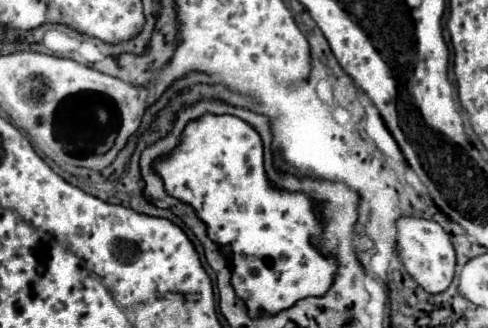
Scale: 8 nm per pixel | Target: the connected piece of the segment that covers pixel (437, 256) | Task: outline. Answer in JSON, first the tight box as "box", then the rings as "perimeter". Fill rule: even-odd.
{"box":[398,218,456,294],"perimeter":[[[400,218],[398,224],[398,248],[400,248],[400,260],[404,262],[406,272],[430,294],[444,292],[454,278],[456,268],[456,252],[450,242],[450,236],[444,232],[440,224],[434,220],[424,218]]]}

